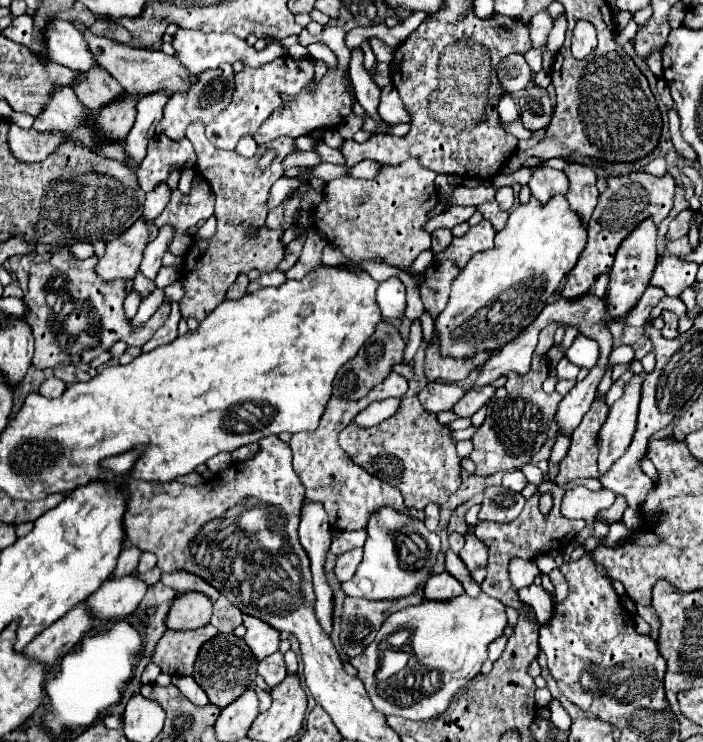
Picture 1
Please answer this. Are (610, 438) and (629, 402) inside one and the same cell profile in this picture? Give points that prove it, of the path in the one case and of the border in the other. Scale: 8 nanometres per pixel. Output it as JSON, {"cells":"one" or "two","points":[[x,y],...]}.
{"cells":"one","points":[[623,421]]}

